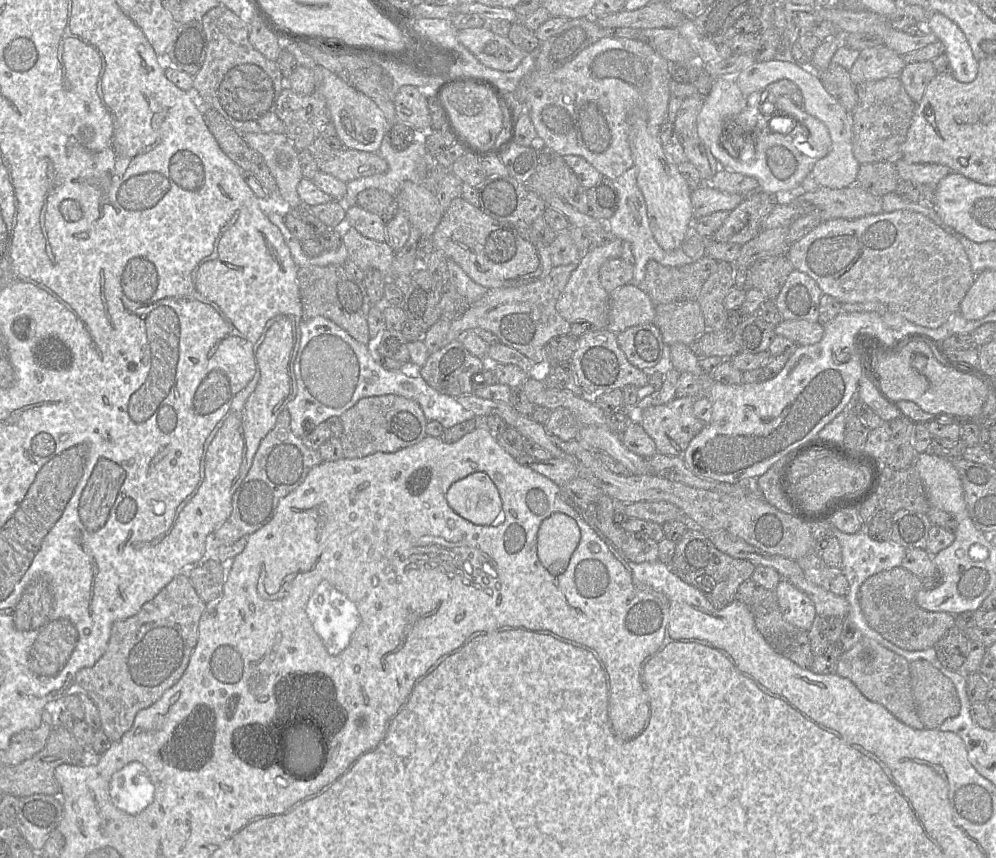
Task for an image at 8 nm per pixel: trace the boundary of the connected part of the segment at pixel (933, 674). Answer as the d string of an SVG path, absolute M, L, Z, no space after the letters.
M926 660L910 663L911 687L918 716L925 729L938 729L947 719L956 717L960 712L960 700L953 682Z

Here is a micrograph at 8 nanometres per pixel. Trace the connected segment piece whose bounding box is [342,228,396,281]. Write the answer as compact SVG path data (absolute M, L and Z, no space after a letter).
M350 228L342 237L342 243L352 260L361 270L378 270L386 279L392 278L392 262L395 251L387 242L368 239L356 229Z

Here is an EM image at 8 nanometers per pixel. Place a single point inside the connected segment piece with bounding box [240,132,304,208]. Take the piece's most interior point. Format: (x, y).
(281, 157)

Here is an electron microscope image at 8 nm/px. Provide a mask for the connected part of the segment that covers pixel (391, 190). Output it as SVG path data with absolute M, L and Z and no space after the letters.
M415 129L415 137L407 149L397 151L390 144L390 131L386 132L377 154L384 159L388 164L388 170L384 174L377 174L364 178L358 178L346 183L347 194L344 199L338 202L343 202L345 211L349 207L357 204L357 195L368 188L377 188L386 191L392 196L396 196L401 184L405 181L413 181L416 184L422 183L426 174L435 164L435 157L431 156L425 147L426 133L419 133Z

